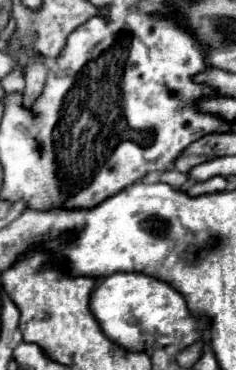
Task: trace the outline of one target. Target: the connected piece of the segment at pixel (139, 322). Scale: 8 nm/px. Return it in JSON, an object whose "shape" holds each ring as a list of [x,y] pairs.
{"shape":[[[113,273],[99,279],[91,293],[91,311],[99,319],[103,333],[127,351],[145,351],[153,345],[167,347],[173,343],[185,349],[203,335],[179,291],[143,273]]]}

